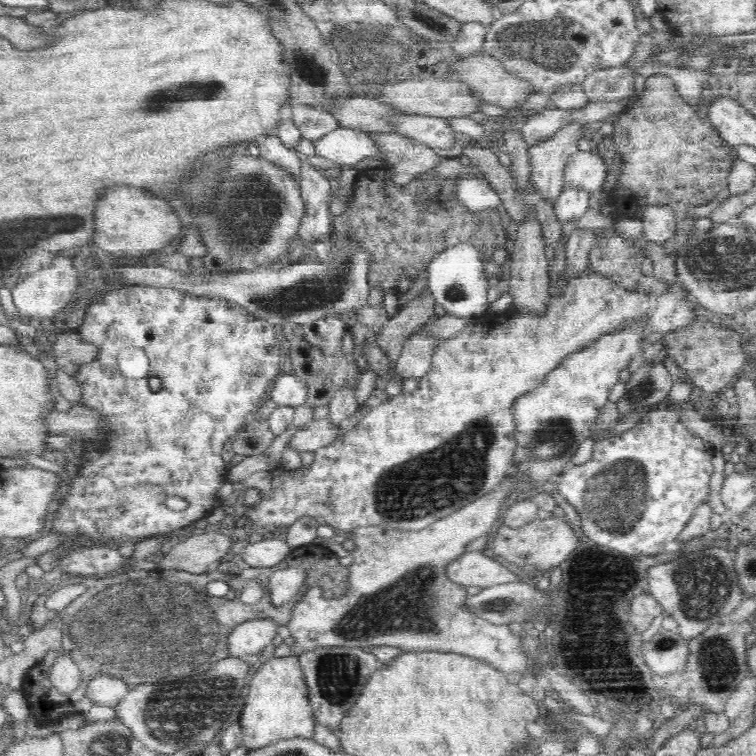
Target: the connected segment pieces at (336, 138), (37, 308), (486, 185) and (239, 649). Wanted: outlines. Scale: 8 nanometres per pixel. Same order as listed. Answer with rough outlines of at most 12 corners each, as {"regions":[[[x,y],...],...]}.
{"regions":[[[338,127],[312,141],[315,154],[341,166],[379,156],[366,132]],[[70,258],[20,279],[11,290],[22,319],[62,313],[78,286]],[[456,178],[456,197],[473,214],[502,204],[486,178]],[[249,620],[229,634],[228,656],[256,657],[280,626]]]}

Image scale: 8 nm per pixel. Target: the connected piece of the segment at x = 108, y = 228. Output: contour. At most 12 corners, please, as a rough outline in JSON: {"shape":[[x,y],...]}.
{"shape":[[146,190],[102,198],[93,247],[109,259],[172,246],[180,220]]}

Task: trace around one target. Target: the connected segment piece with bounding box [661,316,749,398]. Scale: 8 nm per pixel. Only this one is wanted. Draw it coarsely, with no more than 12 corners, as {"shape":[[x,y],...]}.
{"shape":[[704,316],[661,341],[707,398],[749,362],[740,335]]}

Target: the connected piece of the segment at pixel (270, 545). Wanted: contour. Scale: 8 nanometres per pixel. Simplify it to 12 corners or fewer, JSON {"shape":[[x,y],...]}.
{"shape":[[285,540],[250,541],[239,556],[251,567],[274,568],[291,548]]}

